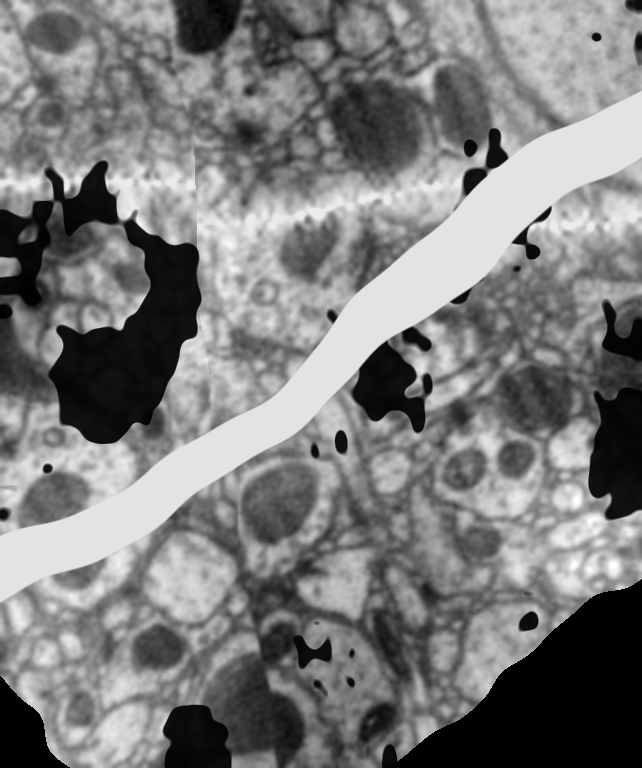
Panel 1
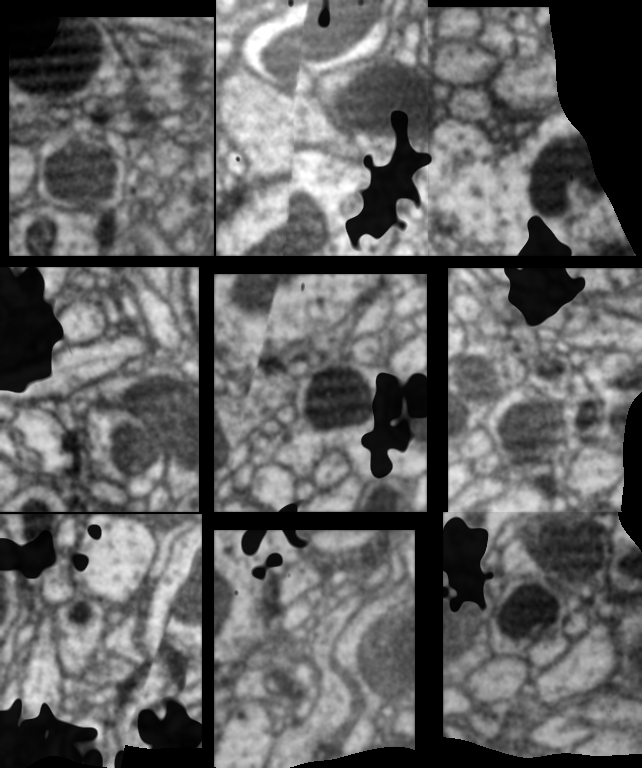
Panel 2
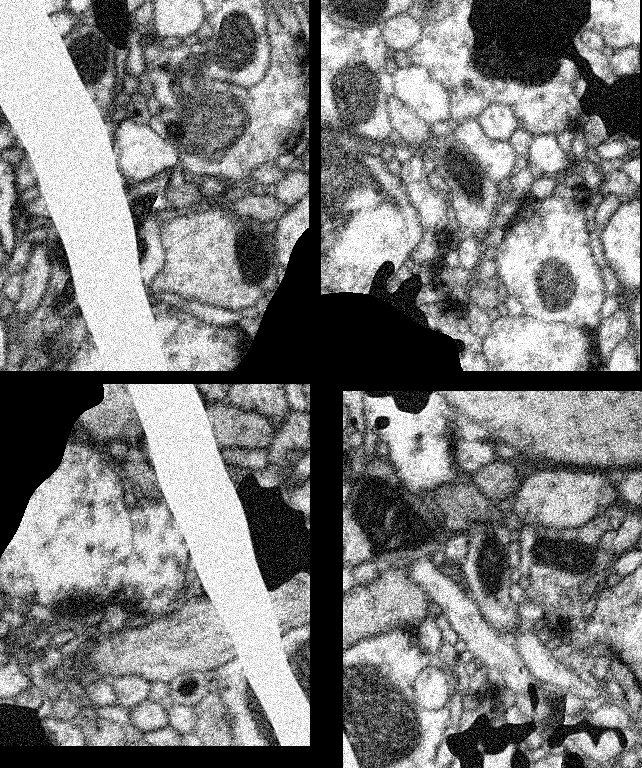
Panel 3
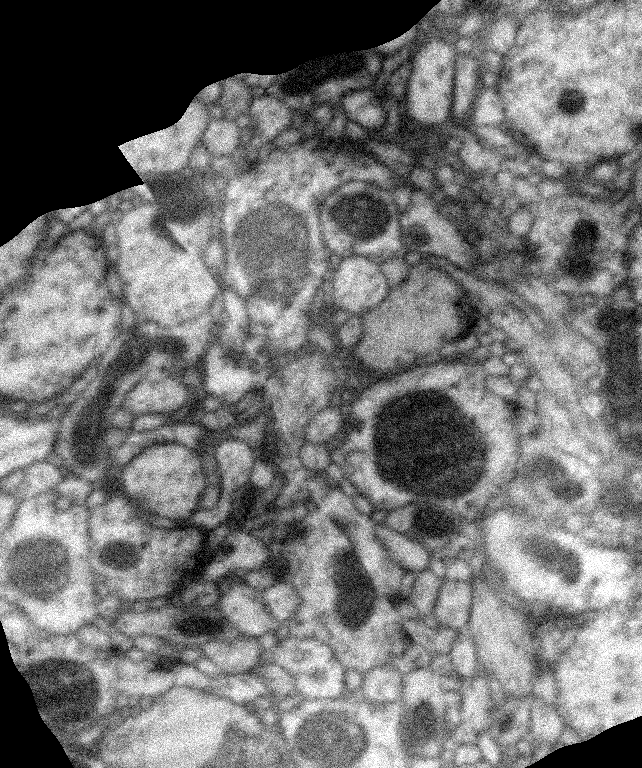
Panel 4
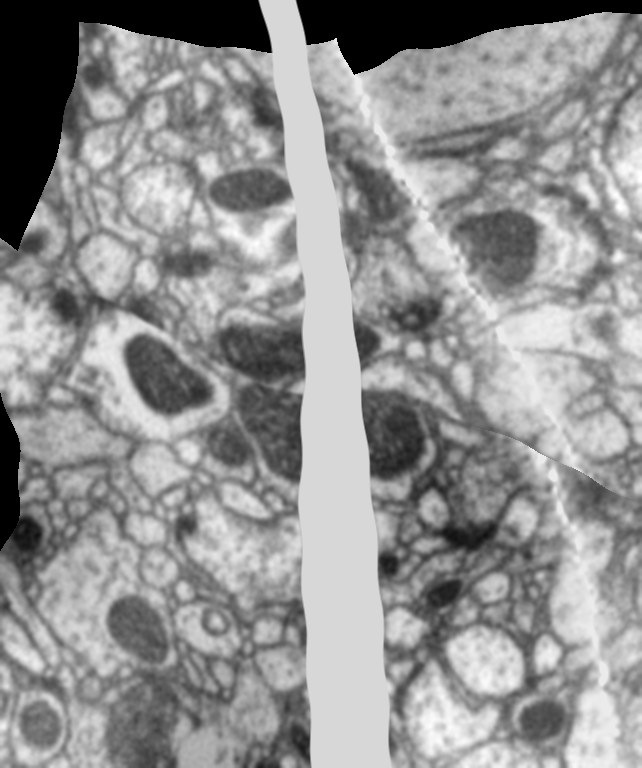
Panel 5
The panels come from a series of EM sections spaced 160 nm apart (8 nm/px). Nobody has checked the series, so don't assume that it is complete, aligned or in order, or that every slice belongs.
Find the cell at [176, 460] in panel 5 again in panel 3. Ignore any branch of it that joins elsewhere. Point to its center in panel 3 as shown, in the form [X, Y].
[131, 691]

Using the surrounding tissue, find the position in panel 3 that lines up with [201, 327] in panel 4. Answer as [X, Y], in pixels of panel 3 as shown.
[160, 222]

